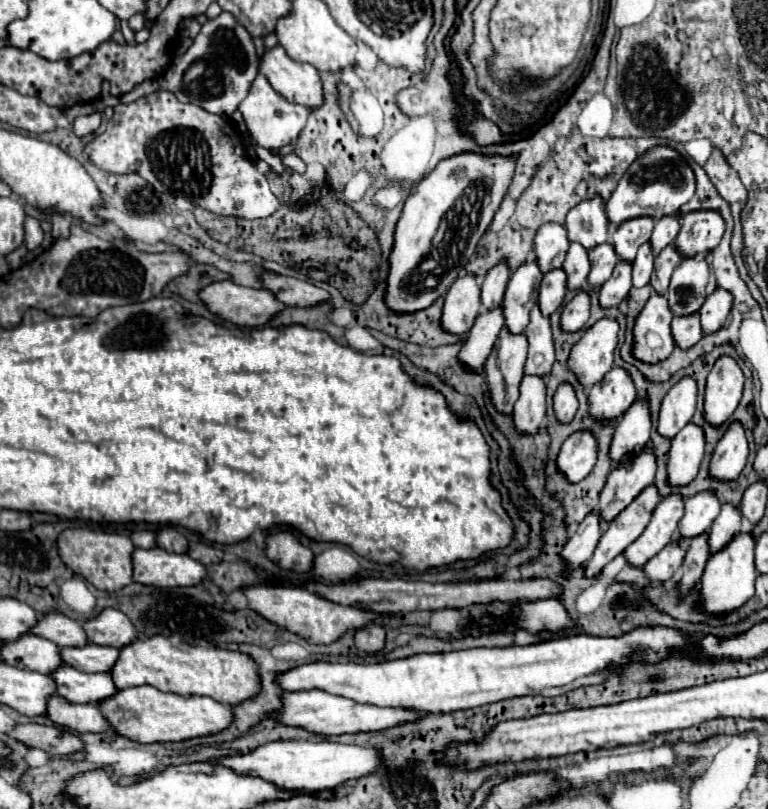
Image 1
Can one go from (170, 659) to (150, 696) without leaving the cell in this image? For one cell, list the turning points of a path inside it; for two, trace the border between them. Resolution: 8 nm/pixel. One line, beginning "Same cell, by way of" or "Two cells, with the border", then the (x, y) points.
Two cells, with the border (119, 690), (140, 685), (152, 685), (152, 687), (156, 687), (160, 691), (175, 693), (180, 695), (180, 697), (193, 697), (197, 695), (212, 698)

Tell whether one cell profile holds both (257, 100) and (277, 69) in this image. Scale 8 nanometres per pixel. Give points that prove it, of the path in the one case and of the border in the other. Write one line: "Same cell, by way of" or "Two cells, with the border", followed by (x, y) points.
Two cells, with the border (259, 73), (266, 76), (272, 89), (284, 97), (284, 99), (292, 103), (304, 105), (310, 111)

